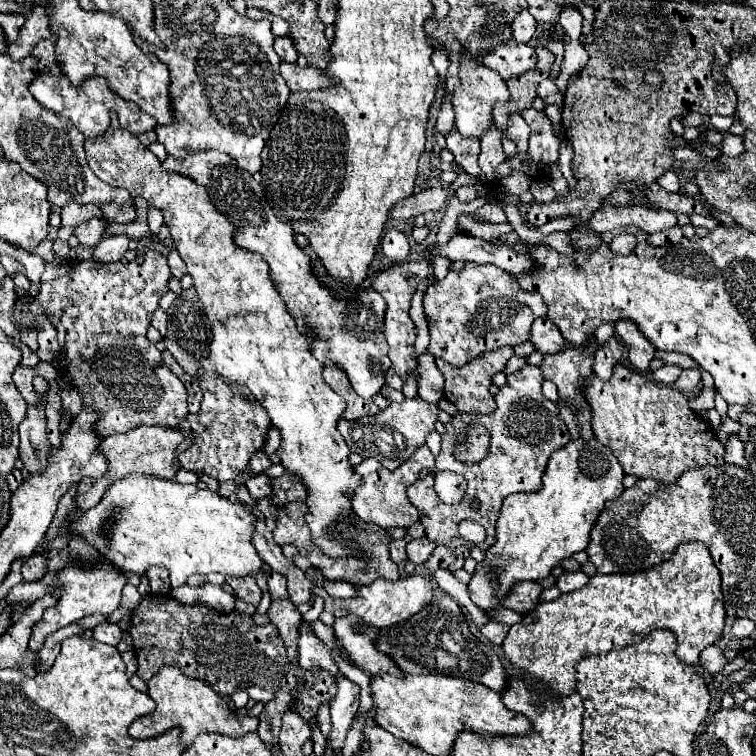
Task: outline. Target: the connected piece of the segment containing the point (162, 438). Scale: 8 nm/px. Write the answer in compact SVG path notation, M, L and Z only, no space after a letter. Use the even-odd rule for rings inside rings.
M139 425L135 429L129 429L127 433L117 433L117 435L105 437L99 451L107 455L109 471L101 479L81 481L79 493L83 493L83 495L77 495L75 505L81 507L83 511L87 511L87 507L95 505L101 499L101 495L113 481L123 479L125 475L131 475L131 473L149 473L159 479L175 479L175 473L179 471L175 453L177 453L179 443L183 443L183 441L185 441L185 435L181 429L167 429L165 425Z

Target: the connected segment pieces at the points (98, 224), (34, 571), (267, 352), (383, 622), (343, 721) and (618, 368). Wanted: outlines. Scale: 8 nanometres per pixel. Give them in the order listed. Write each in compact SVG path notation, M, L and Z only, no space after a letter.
M89 219L89 221L83 221L83 223L79 223L75 229L73 229L73 233L75 233L75 237L79 239L79 243L83 243L83 245L97 245L99 241L101 241L101 237L103 237L103 231L105 231L105 227L107 227L109 223L105 221L105 219Z
M31 555L23 567L21 567L21 573L23 573L23 581L41 581L43 575L47 573L47 567L45 567L45 557L43 555Z
M111 115L109 129L113 129L113 131L105 133L103 137L85 139L89 167L105 183L125 187L127 191L131 191L131 197L141 195L143 199L147 199L149 207L155 207L163 213L163 225L169 227L175 247L177 247L181 259L185 261L189 275L193 277L193 287L197 289L199 299L205 307L205 313L213 325L213 341L209 345L211 355L205 357L201 361L201 365L207 371L213 371L213 373L225 377L229 383L249 387L253 397L267 409L271 423L281 429L281 447L277 451L281 465L287 471L299 475L307 485L307 491L309 491L307 525L311 529L313 541L329 557L349 557L347 553L351 553L353 543L341 543L341 541L333 539L331 525L339 519L341 513L343 515L353 513L349 499L353 495L353 489L359 487L361 477L357 477L353 473L351 463L347 459L349 447L345 445L343 437L337 433L337 421L343 415L345 401L329 385L325 385L323 363L319 363L311 353L309 335L315 335L315 333L311 333L311 329L307 329L307 331L297 329L295 319L289 315L285 301L281 299L277 287L273 285L273 281L269 277L267 263L259 255L235 245L235 241L233 241L235 227L231 227L231 221L223 213L219 213L219 209L213 207L205 187L195 183L191 177L179 175L175 171L165 171L161 167L161 161L145 145L141 145L141 141L133 133L129 133L127 129L123 129L119 125L117 115Z
M411 575L395 583L385 579L375 579L373 583L359 585L355 589L357 589L357 595L353 599L341 599L341 601L331 597L323 587L317 587L317 585L313 587L313 595L325 599L325 611L339 615L339 609L341 609L341 615L357 615L369 627L391 627L399 621L405 621L407 617L413 617L415 613L419 613L419 609L423 609L423 605L427 605L433 597L433 585L423 575Z
M339 677L335 701L331 701L331 733L329 743L335 751L339 751L345 743L345 735L355 721L355 711L359 705L359 685L349 681L347 677Z
M621 363L615 365L607 383L591 373L579 389L589 401L595 437L615 453L625 473L637 479L651 477L659 483L667 483L679 479L687 469L725 465L725 447L717 441L709 423L689 409L687 397L681 391L659 385Z

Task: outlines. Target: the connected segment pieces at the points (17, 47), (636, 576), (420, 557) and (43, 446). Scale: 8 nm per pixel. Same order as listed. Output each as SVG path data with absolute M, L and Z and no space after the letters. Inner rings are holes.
M37 5L27 15L27 21L19 31L17 41L7 49L7 53L13 57L13 61L23 61L31 53L33 45L37 45L37 41L45 39L47 33L49 33L49 39L55 37L51 33L51 25L47 19L47 5Z
M681 543L669 561L655 565L651 571L643 573L617 573L617 575L599 575L595 573L591 581L571 593L559 595L555 601L541 603L529 613L521 623L513 625L503 641L505 657L527 671L531 677L537 677L545 685L549 685L555 695L567 695L575 689L577 671L575 665L587 655L599 655L611 651L615 647L627 647L637 643L653 629L671 629L677 635L677 657L689 665L699 661L699 653L707 647L717 643L723 637L725 627L725 607L723 607L723 593L721 593L721 575L705 549L703 543Z
M423 537L423 539L413 539L413 541L407 543L407 557L409 557L411 563L421 565L421 563L425 563L425 561L431 557L431 553L433 553L435 547L437 547L437 545L435 545L433 541L429 541L427 537Z
M41 395L37 397L39 401L35 405L29 405L27 419L19 425L19 435L21 435L19 457L29 473L41 473L45 469L51 447L45 427L45 399Z

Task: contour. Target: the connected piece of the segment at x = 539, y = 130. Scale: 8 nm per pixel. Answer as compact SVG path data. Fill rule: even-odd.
M523 109L519 115L527 121L531 127L529 137L529 157L537 165L539 176L544 176L541 167L547 167L549 163L557 163L559 157L559 139L551 131L551 121L543 111L535 109Z

